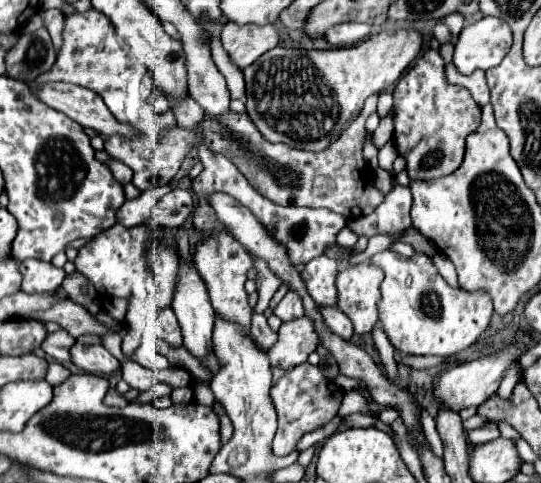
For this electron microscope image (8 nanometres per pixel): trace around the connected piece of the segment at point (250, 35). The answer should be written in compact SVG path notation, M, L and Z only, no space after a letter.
M227 22L221 32L221 42L231 62L239 70L245 70L261 54L275 48L279 38L277 38L277 30L271 24L269 26L233 26L231 22Z

